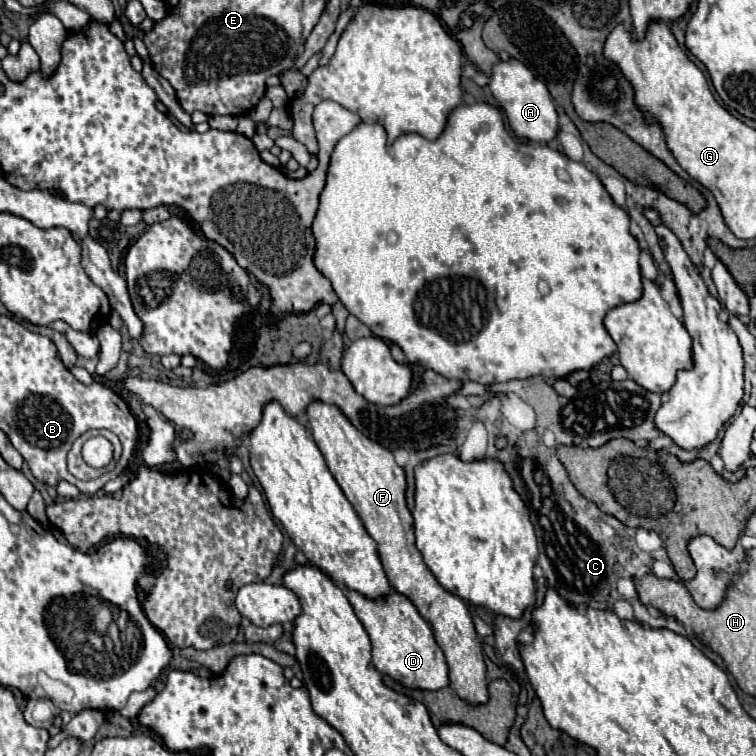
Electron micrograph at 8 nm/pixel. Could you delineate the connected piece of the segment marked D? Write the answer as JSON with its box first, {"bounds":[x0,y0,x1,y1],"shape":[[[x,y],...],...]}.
{"bounds":[347,590,449,690],"shape":[[[347,590],[347,600],[351,602],[357,618],[363,622],[371,638],[373,664],[379,672],[389,674],[391,678],[409,688],[439,690],[449,684],[445,656],[437,646],[429,624],[419,616],[417,608],[407,596],[399,592],[389,592],[381,598],[371,600],[357,590]]]}

